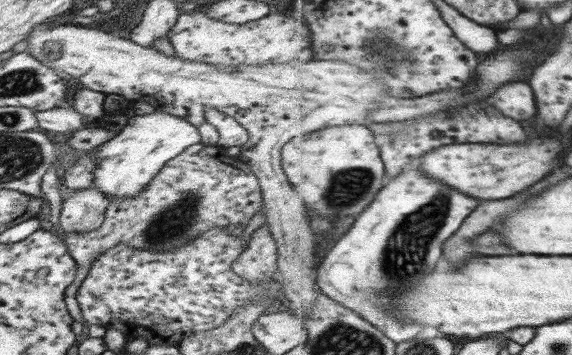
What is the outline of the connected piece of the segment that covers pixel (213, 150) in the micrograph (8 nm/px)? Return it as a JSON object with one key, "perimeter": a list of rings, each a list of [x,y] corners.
{"perimeter":[[[203,143],[193,144],[185,148],[177,156],[168,160],[155,173],[155,176],[142,188],[138,195],[131,199],[112,198],[108,201],[102,223],[91,232],[70,232],[65,233],[64,243],[71,258],[76,264],[74,279],[67,285],[64,291],[64,304],[67,313],[73,321],[83,324],[83,318],[79,312],[80,308],[76,302],[76,293],[81,281],[85,278],[91,263],[108,248],[119,243],[125,243],[128,247],[147,249],[148,251],[168,251],[172,248],[179,248],[187,244],[193,237],[209,229],[227,229],[233,234],[243,232],[247,221],[260,208],[262,210],[262,198],[257,177],[247,168],[245,164],[231,166],[225,164],[219,156],[222,149],[217,145],[204,145]]]}

